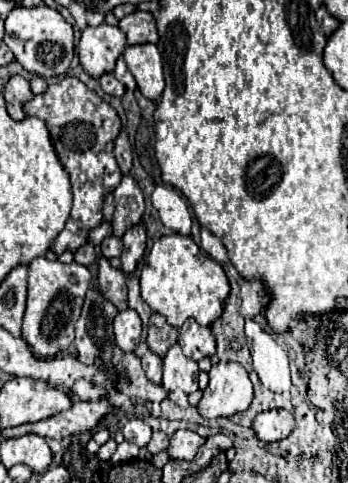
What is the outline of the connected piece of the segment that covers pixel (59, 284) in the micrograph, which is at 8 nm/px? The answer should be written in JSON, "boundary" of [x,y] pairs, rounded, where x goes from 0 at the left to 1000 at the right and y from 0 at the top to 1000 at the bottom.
{"boundary":[[[103,532],[80,549],[80,636],[69,648],[69,669],[63,669],[63,698],[86,710],[92,727],[103,739],[149,739],[167,727],[195,723],[195,714],[213,710],[213,673],[230,656],[230,640],[241,627],[247,598],[259,594],[259,561],[241,549],[224,545],[172,545],[172,540],[138,540],[132,532]]]}

